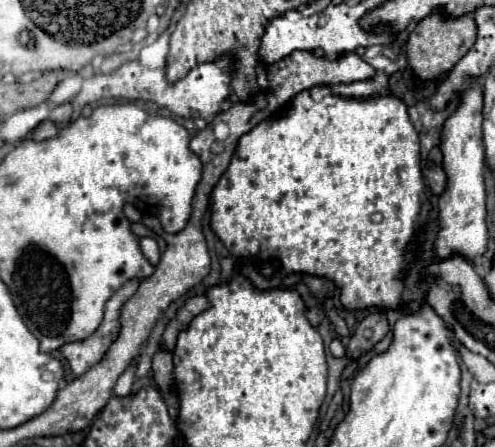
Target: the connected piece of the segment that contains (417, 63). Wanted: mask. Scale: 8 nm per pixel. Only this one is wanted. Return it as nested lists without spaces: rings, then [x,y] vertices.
[[[435,12],[411,30],[405,44],[405,56],[409,66],[421,80],[439,80],[447,76],[447,72],[455,68],[455,62],[459,62],[459,58],[469,52],[469,48],[475,44],[475,36],[477,24],[471,14],[465,14],[461,18],[443,18],[439,12]]]

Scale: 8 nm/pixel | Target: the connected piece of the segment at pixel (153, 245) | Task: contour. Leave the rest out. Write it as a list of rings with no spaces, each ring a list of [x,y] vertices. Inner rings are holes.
[[[141,238],[139,244],[141,244],[141,250],[143,250],[145,258],[151,264],[157,264],[159,262],[159,246],[157,246],[157,242],[153,238]]]

